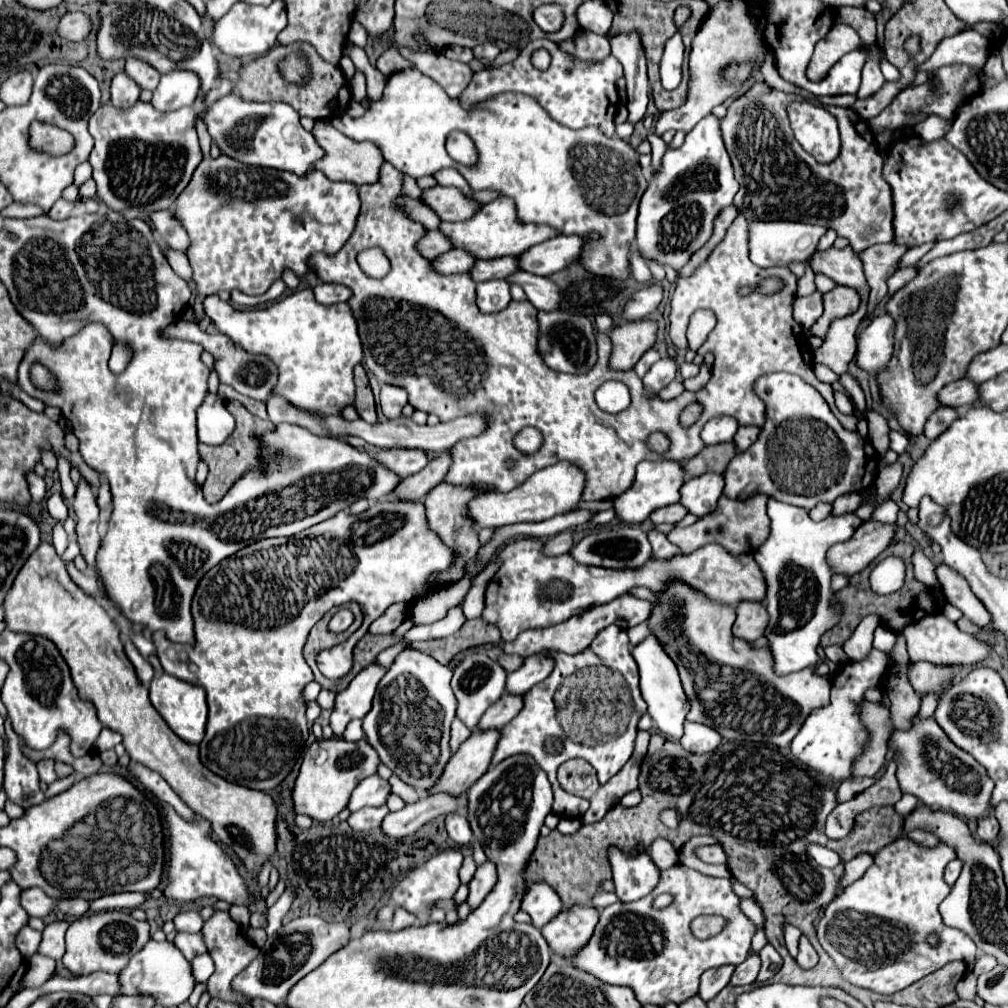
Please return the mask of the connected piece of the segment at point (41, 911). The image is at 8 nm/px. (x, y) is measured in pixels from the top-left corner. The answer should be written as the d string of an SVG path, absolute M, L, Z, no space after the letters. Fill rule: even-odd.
M27 888L27 890L23 890L21 902L23 902L23 908L27 910L29 916L45 918L53 910L53 898L49 898L39 888Z

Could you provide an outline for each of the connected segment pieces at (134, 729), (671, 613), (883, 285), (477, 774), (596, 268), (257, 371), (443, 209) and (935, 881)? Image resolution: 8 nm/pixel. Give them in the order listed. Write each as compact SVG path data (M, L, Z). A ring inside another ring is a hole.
M41 544L27 558L11 590L3 600L5 624L13 632L43 634L59 646L73 670L79 696L91 700L103 726L123 736L123 746L131 760L159 772L175 794L199 816L207 818L215 836L243 860L249 872L261 868L275 852L275 802L259 790L251 790L213 774L199 760L199 746L187 744L171 734L171 728L151 706L149 690L135 678L135 670L125 656L119 630L105 608L85 594L67 574L51 544Z
M679 580L667 584L665 592L657 594L657 602L651 608L651 616L647 620L651 634L661 642L667 656L675 662L685 694L689 698L691 710L687 720L711 726L725 740L749 740L749 742L767 742L777 748L787 748L791 738L799 732L799 724L815 706L823 706L829 698L829 676L817 676L815 668L807 668L795 674L787 674L783 678L775 676L771 670L771 654L765 648L753 650L747 642L737 640L731 632L735 622L735 608L729 604L715 602L701 594L699 590L691 592L691 586Z
M877 244L871 248L865 248L863 252L857 252L859 260L863 262L863 274L867 284L871 286L869 292L869 304L867 304L867 314L863 320L867 320L875 306L887 296L887 278L895 272L897 260L907 252L905 246L899 244Z
M487 730L487 734L471 734L467 742L451 754L439 780L427 790L427 794L445 792L449 796L461 796L469 786L489 770L491 754L495 752L495 742L499 730Z
M403 70L389 76L383 96L377 104L369 104L367 112L361 118L352 118L344 113L331 118L331 123L349 138L369 140L377 144L385 160L413 178L431 176L441 168L453 166L465 176L471 190L499 190L503 196L511 198L519 212L519 220L525 224L545 224L549 228L557 228L565 236L577 234L585 238L591 232L599 234L599 238L585 240L577 262L595 276L617 280L627 280L631 276L629 254L635 240L635 214L639 198L647 188L647 180L641 174L639 158L627 140L621 140L617 136L603 138L603 134L599 134L599 130L595 128L565 128L553 118L547 118L547 112L535 102L535 98L525 94L499 94L499 98L491 98L491 102L483 102L483 106L479 106L475 114L467 114L465 110L461 110L459 100L449 98L435 80L421 74L419 70ZM453 130L465 132L475 142L477 164L449 164L445 138ZM567 222L573 222L573 230L563 228Z
M183 318L171 322L167 328L163 328L161 332L161 338L181 338L181 340L189 340L189 342L197 342L201 344L207 352L213 354L215 358L215 372L217 372L217 378L221 384L227 384L231 388L235 388L239 394L243 396L249 396L253 400L267 400L269 394L271 394L271 388L275 386L277 382L277 370L275 370L275 364L263 356L253 356L253 354L247 354L241 346L235 346L235 342L231 338L227 338L225 334L209 334L209 332L203 332L197 324L193 322L187 322Z
M433 186L425 188L421 194L421 200L425 206L429 206L441 220L463 220L469 218L479 204L463 200L463 194L449 186Z
M903 834L891 844L883 846L875 854L875 862L863 874L863 878L847 886L827 906L825 916L817 926L817 938L847 982L887 996L911 986L913 982L939 970L951 960L963 960L969 964L977 956L977 946L971 942L971 938L967 938L967 934L957 928L947 928L939 914L939 904L943 902L949 890L949 884L945 884L943 880L943 870L947 862L951 862L955 856L957 856L955 848L949 846L947 842L939 842L937 846L931 848L925 844L917 844L915 840ZM931 932L937 932L941 936L939 946L929 946L925 942L927 934Z

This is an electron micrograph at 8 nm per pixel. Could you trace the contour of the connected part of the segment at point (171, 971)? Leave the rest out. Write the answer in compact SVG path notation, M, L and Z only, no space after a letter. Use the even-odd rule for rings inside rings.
M149 940L119 972L119 984L119 992L123 996L151 996L161 1006L179 1006L191 996L195 978L191 962L179 952L179 948L173 942Z

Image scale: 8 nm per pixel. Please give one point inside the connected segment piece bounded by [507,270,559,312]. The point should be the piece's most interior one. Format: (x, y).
(541, 294)

